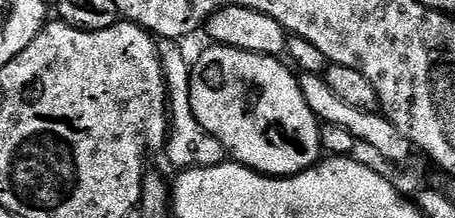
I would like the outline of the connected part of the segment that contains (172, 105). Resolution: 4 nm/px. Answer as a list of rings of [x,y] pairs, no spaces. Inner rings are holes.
[[[159,40],[159,54],[166,58],[163,61],[163,73],[167,79],[167,95],[169,97],[169,131],[165,153],[167,160],[175,167],[175,170],[186,170],[189,168],[212,168],[224,163],[228,154],[197,122],[191,105],[191,64],[183,61],[181,57],[175,56],[179,52],[180,45],[173,40]]]

